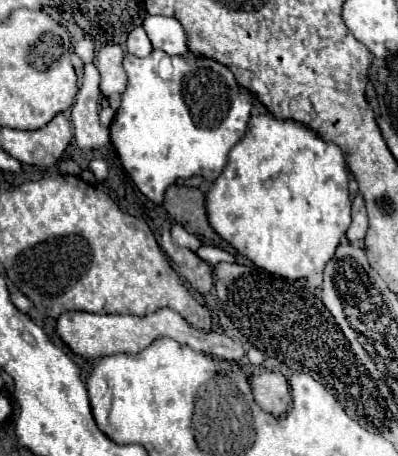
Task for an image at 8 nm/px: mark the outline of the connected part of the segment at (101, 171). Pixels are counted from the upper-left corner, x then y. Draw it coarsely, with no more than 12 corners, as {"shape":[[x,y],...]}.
{"shape":[[92,159],[88,169],[98,183],[108,177],[108,167],[102,159]]}

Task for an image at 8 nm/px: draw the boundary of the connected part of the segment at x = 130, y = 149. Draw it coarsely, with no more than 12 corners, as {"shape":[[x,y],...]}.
{"shape":[[192,53],[126,55],[110,139],[162,203],[214,181],[250,91]]}

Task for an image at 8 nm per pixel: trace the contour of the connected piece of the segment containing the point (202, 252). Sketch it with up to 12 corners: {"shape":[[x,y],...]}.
{"shape":[[220,247],[198,249],[198,257],[208,265],[222,261],[236,263],[236,257]]}

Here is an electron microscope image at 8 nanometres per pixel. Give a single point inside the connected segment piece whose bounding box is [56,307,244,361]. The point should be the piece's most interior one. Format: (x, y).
(89, 335)

